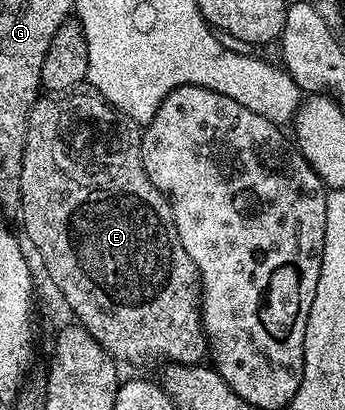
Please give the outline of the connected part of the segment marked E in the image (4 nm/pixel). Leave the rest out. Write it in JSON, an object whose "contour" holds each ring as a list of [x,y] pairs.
{"contour":[[[71,91],[66,95],[40,96],[31,109],[21,167],[23,229],[27,232],[32,247],[39,252],[44,267],[47,268],[46,280],[52,281],[58,287],[62,304],[67,304],[75,312],[74,320],[87,329],[95,341],[101,343],[106,353],[110,353],[120,362],[132,361],[135,365],[143,365],[154,357],[164,357],[164,362],[167,363],[198,366],[202,362],[199,360],[207,353],[207,337],[203,334],[205,324],[200,317],[200,274],[193,258],[187,254],[187,245],[185,240],[183,241],[184,234],[179,231],[174,221],[174,211],[167,200],[167,195],[153,185],[145,173],[145,167],[142,166],[142,155],[139,150],[140,126],[130,121],[128,117],[124,117],[103,97],[91,91],[79,92],[83,91]]]}

